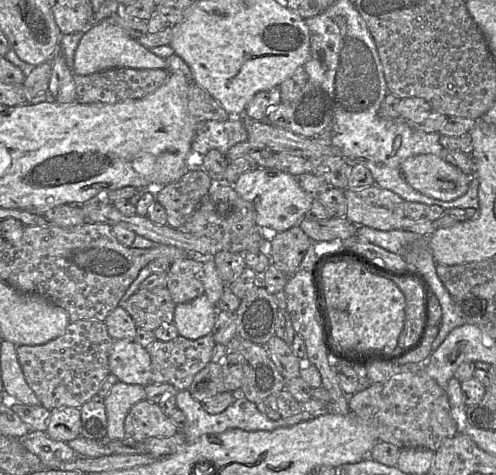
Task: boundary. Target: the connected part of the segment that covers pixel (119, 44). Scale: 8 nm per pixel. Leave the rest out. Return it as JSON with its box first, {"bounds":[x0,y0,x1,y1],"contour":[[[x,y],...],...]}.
{"bounds":[73,18,165,75],"contour":[[[110,18],[87,27],[74,54],[73,72],[90,75],[112,68],[164,69],[165,59],[153,54],[114,25]]]}

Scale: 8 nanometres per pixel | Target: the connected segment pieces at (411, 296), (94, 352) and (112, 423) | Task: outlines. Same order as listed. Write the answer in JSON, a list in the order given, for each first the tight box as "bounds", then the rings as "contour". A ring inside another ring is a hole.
[{"bounds":[396,278,423,348],"contour":[[[410,278],[396,279],[406,300],[406,315],[403,329],[398,338],[398,348],[409,347],[417,338],[423,322],[423,293],[419,283]]]},{"bounds":[17,320,113,410],"contour":[[[82,320],[70,322],[62,335],[45,344],[17,346],[17,357],[26,382],[42,406],[49,410],[58,407],[80,408],[98,394],[101,384],[110,374],[108,359],[113,342],[104,322]]]},{"bounds":[104,381,146,440],"contour":[[[118,381],[104,398],[107,440],[125,439],[124,422],[133,405],[146,400],[145,387]]]}]

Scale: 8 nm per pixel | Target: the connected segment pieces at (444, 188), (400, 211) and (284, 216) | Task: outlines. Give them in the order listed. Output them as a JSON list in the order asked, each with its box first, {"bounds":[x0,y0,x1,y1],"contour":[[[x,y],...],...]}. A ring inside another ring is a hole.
[{"bounds":[400,154,470,201],"contour":[[[433,154],[409,157],[400,168],[411,187],[442,201],[451,201],[463,196],[470,183],[469,175]]]},{"bounds":[345,184,405,231],"contour":[[[376,184],[346,189],[345,196],[345,217],[356,225],[389,231],[398,229],[398,222],[405,217],[405,200],[393,191]]]},{"bounds":[232,168,317,232],"contour":[[[257,168],[246,172],[239,176],[232,186],[241,198],[253,205],[257,225],[272,228],[277,232],[299,225],[299,221],[309,210],[314,196],[317,196],[304,191],[296,176],[272,168]]]}]

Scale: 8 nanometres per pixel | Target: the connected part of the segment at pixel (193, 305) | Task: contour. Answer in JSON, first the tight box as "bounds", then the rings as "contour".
{"bounds":[173,293,216,340],"contour":[[[204,293],[189,302],[176,304],[173,324],[180,336],[197,340],[212,333],[216,315],[216,306]]]}

